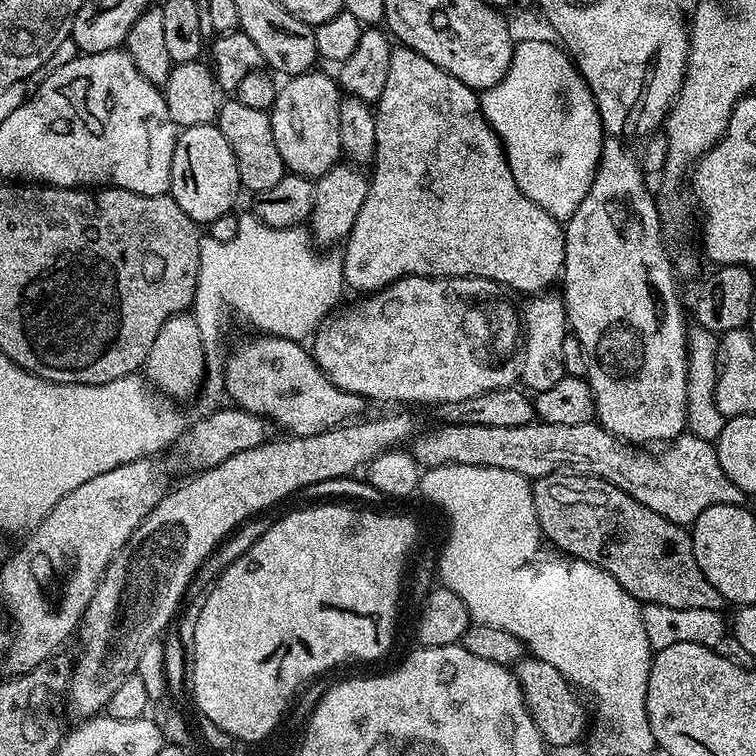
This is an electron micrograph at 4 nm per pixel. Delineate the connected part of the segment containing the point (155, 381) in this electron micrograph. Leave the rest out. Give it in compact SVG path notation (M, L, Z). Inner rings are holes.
M191 311L171 316L162 330L158 330L158 338L154 338L154 346L150 346L150 354L144 359L142 372L147 383L161 397L173 402L184 402L180 400L188 400L201 391L206 375L206 357L202 334Z

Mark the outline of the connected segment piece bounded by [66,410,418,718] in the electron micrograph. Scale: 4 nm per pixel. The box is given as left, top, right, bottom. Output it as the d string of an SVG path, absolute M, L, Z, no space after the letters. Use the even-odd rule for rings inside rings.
M396 411L400 412L380 416L377 420L364 418L359 422L349 422L316 436L269 439L250 450L242 450L242 454L226 458L226 462L218 462L218 466L197 471L193 480L178 485L173 492L172 489L167 491L158 506L137 526L134 534L130 534L126 546L122 546L120 553L110 562L110 566L104 571L104 577L94 590L94 598L90 598L90 604L86 606L78 629L80 653L74 656L66 708L68 704L69 710L80 716L76 718L91 718L107 709L110 697L118 690L119 684L135 673L142 649L173 623L185 599L184 591L187 590L188 583L193 583L205 561L220 548L225 537L235 533L245 523L243 520L250 519L263 508L274 507L279 500L284 500L295 492L296 495L303 493L306 486L351 477L355 468L363 469L383 452L407 445L417 435L416 420L408 413L411 411Z

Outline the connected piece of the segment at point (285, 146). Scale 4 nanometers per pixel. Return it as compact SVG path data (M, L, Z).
M319 70L289 76L283 83L279 85L276 101L270 109L278 154L282 154L284 167L293 176L324 176L342 156L338 138L338 110L342 89L333 77L331 80Z

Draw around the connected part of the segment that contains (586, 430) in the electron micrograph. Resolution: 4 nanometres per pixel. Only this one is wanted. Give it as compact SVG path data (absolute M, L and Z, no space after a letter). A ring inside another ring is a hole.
M533 422L531 424L523 424L522 426L482 426L481 424L449 424L440 426L434 432L423 432L417 435L410 444L410 455L416 459L421 469L433 468L434 466L446 466L447 464L457 464L458 466L494 466L498 470L514 470L514 474L522 474L529 478L538 476L554 476L557 474L583 474L586 476L597 476L606 482L610 482L614 486L618 486L618 490L622 490L626 494L630 494L630 498L634 498L638 502L642 502L642 506L646 506L650 510L654 510L654 514L662 514L662 518L666 518L675 524L690 526L698 518L698 514L702 514L702 510L706 510L710 506L718 506L719 504L738 504L743 505L746 500L746 494L742 490L738 490L738 486L734 486L734 482L730 482L730 478L726 478L726 474L722 471L722 466L718 462L718 454L716 453L715 443L711 440L703 440L691 434L681 434L671 441L663 449L664 456L659 456L656 450L640 450L637 451L633 445L619 440L618 437L610 435L606 429L600 427L599 423L579 424L578 426L558 426L557 424L546 424L543 422Z

